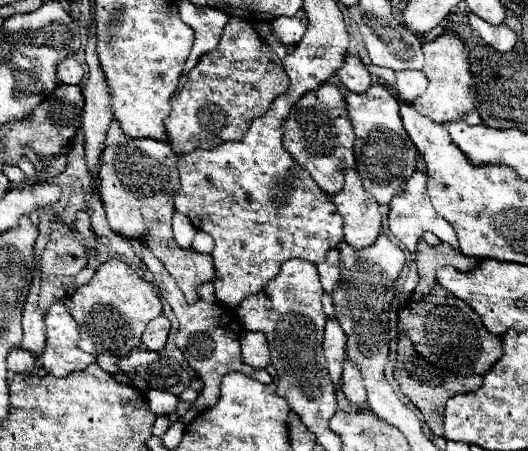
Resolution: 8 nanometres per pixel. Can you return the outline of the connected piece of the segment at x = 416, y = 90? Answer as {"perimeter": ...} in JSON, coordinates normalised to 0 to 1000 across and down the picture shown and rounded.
{"perimeter":[[[758,155],[750,160],[750,213],[765,231],[780,231],[788,217],[807,204],[811,177],[795,155]]]}

